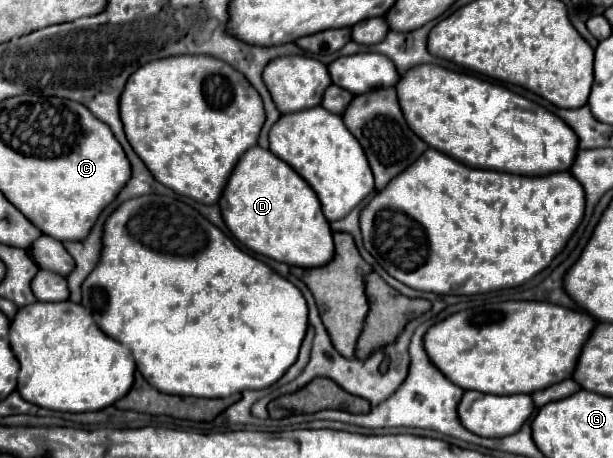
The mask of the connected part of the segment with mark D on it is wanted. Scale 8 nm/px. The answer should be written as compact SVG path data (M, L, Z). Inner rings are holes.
M259 146L249 148L243 154L243 158L239 158L239 162L235 164L227 180L227 186L219 198L219 208L227 228L241 244L279 262L301 268L317 268L319 264L327 264L327 260L331 260L331 252L335 252L329 222L325 220L319 208L319 200L313 188L309 188L309 184L293 168L289 168L289 164L285 164L273 152L263 150Z

